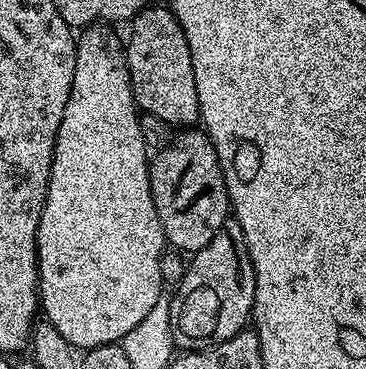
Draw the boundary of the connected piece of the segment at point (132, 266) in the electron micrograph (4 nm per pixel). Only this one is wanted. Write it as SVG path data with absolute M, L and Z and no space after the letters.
M98 23L87 25L80 30L76 38L77 54L75 55L75 79L71 87L71 95L67 99L67 107L63 107L63 123L59 123L59 131L55 139L53 162L49 172L49 186L45 196L45 206L37 228L37 288L39 290L39 309L44 320L50 321L78 351L94 349L100 345L116 345L124 342L127 331L131 331L155 303L162 300L161 293L161 252L167 249L165 232L159 223L159 215L155 211L155 203L151 195L151 179L149 178L150 150L143 139L141 119L137 101L133 98L133 81L129 77L129 64L125 58L126 42L117 38L112 24Z

